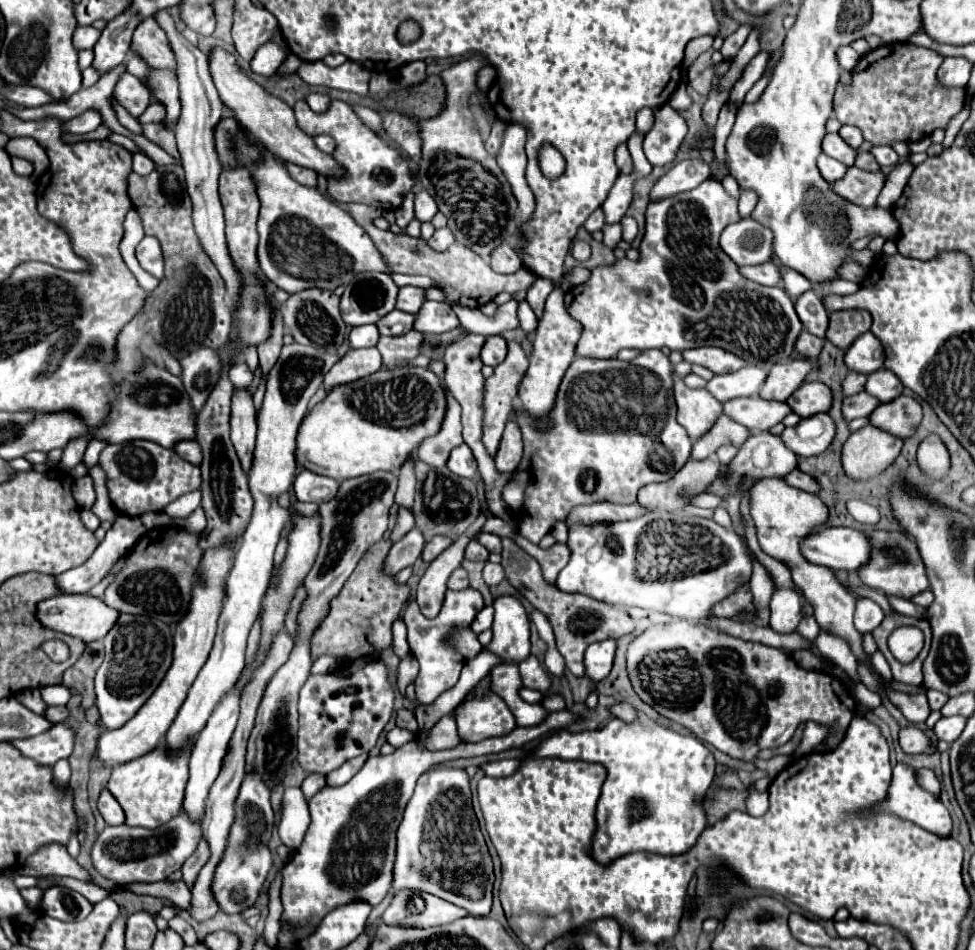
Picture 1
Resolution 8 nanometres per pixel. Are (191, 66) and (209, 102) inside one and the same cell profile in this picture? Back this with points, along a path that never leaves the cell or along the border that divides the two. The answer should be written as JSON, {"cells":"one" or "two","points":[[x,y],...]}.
{"cells":"one","points":[[200,94]]}

